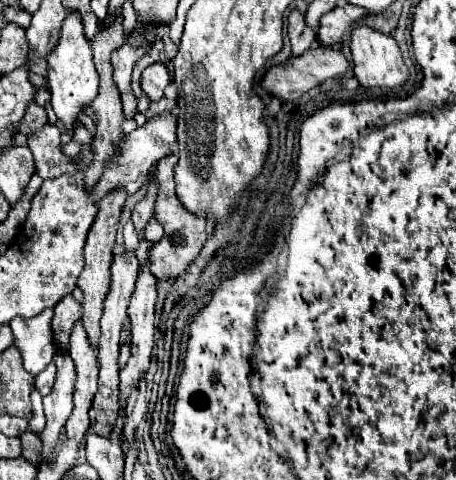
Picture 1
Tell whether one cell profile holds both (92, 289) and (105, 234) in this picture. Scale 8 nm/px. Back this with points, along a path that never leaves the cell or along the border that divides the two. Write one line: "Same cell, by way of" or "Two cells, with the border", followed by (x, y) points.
Same cell, by way of (97, 262)

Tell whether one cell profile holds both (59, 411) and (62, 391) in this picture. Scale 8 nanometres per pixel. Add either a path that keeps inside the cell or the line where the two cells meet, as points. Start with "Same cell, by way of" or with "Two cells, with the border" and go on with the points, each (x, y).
Same cell, by way of (60, 401)

